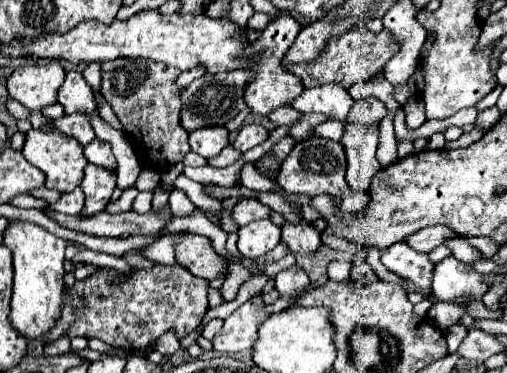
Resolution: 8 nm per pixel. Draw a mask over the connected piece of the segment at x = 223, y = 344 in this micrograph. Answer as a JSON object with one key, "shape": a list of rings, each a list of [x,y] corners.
{"shape":[[[258,292],[224,320],[222,330],[212,340],[214,350],[222,354],[252,350],[254,338],[258,338],[258,326],[262,326],[266,318],[270,318],[270,314],[266,312],[262,292]]]}

